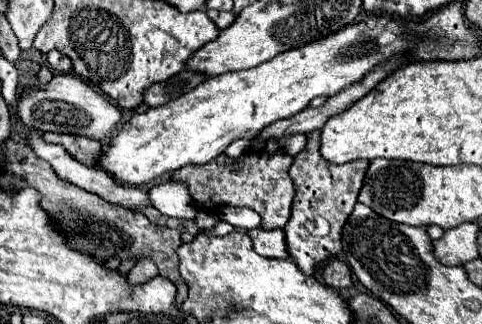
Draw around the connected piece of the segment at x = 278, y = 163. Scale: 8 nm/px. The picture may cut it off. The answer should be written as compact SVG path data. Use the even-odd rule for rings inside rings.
M249 150L235 160L221 154L213 162L201 166L185 166L177 170L173 178L189 184L193 200L199 206L205 206L203 210L213 212L217 206L247 206L261 216L261 228L273 230L283 228L291 216L291 202L295 196L293 182L287 174L291 164L293 158L285 158L283 154Z

